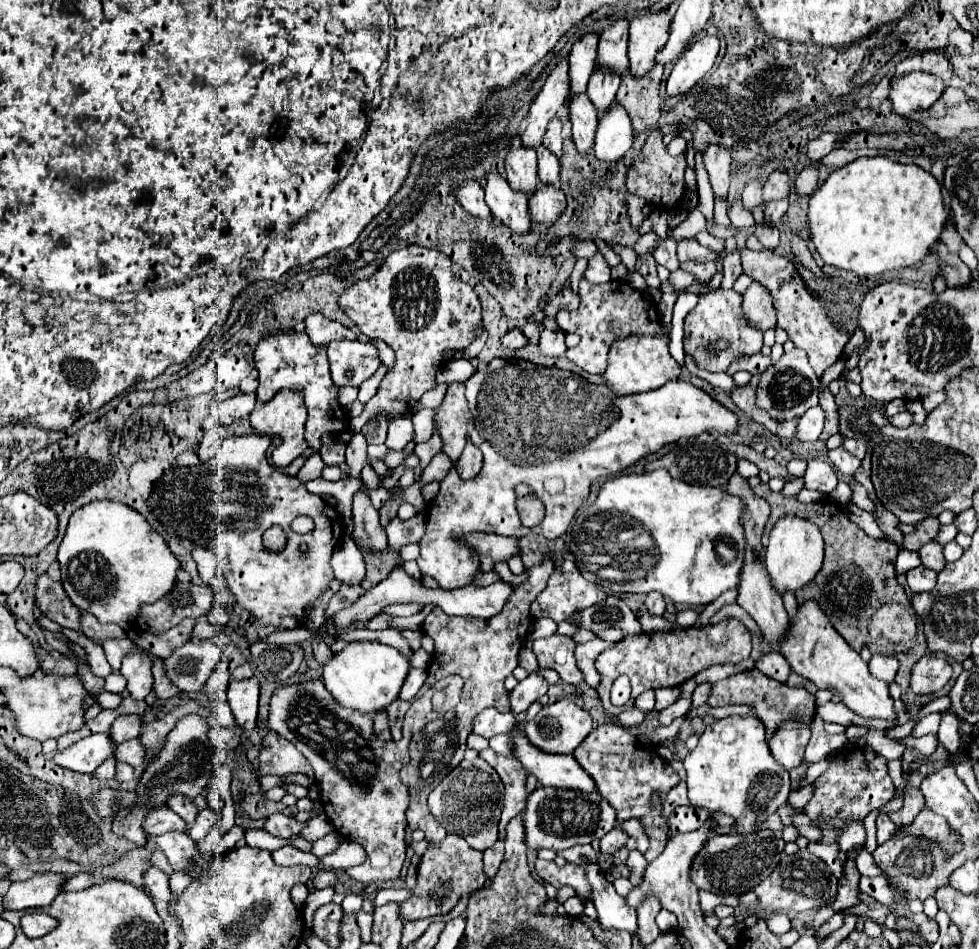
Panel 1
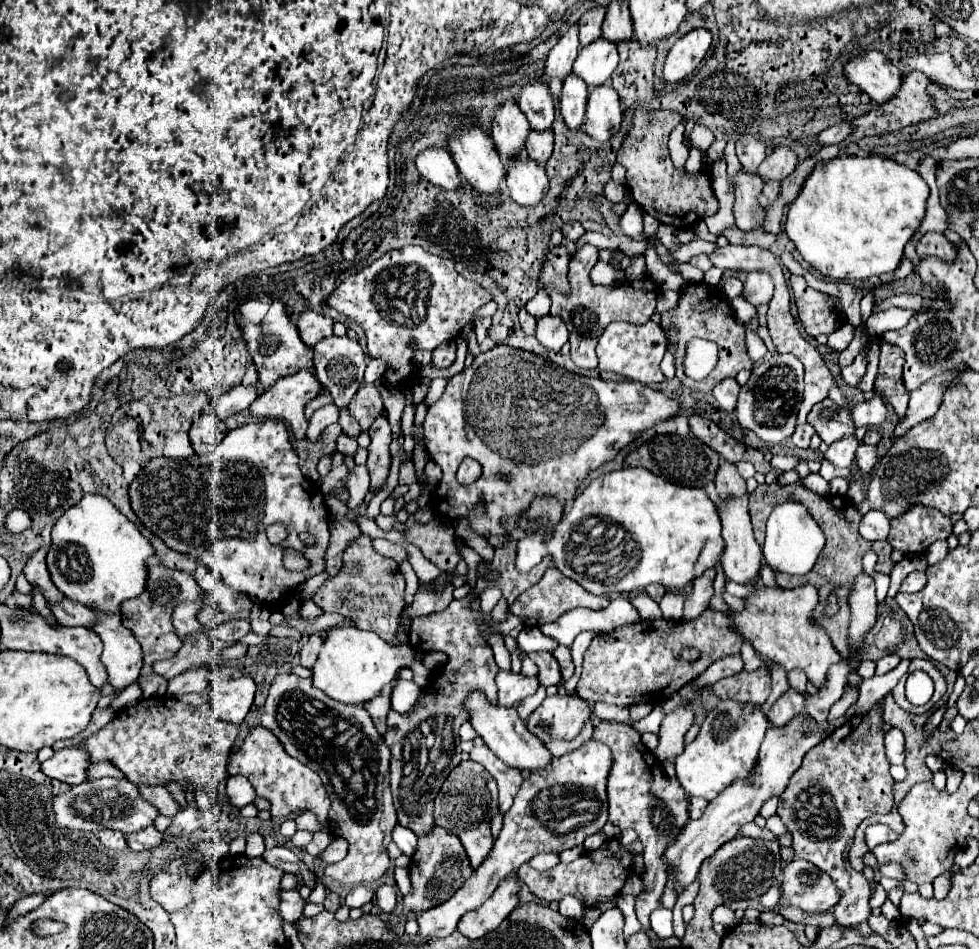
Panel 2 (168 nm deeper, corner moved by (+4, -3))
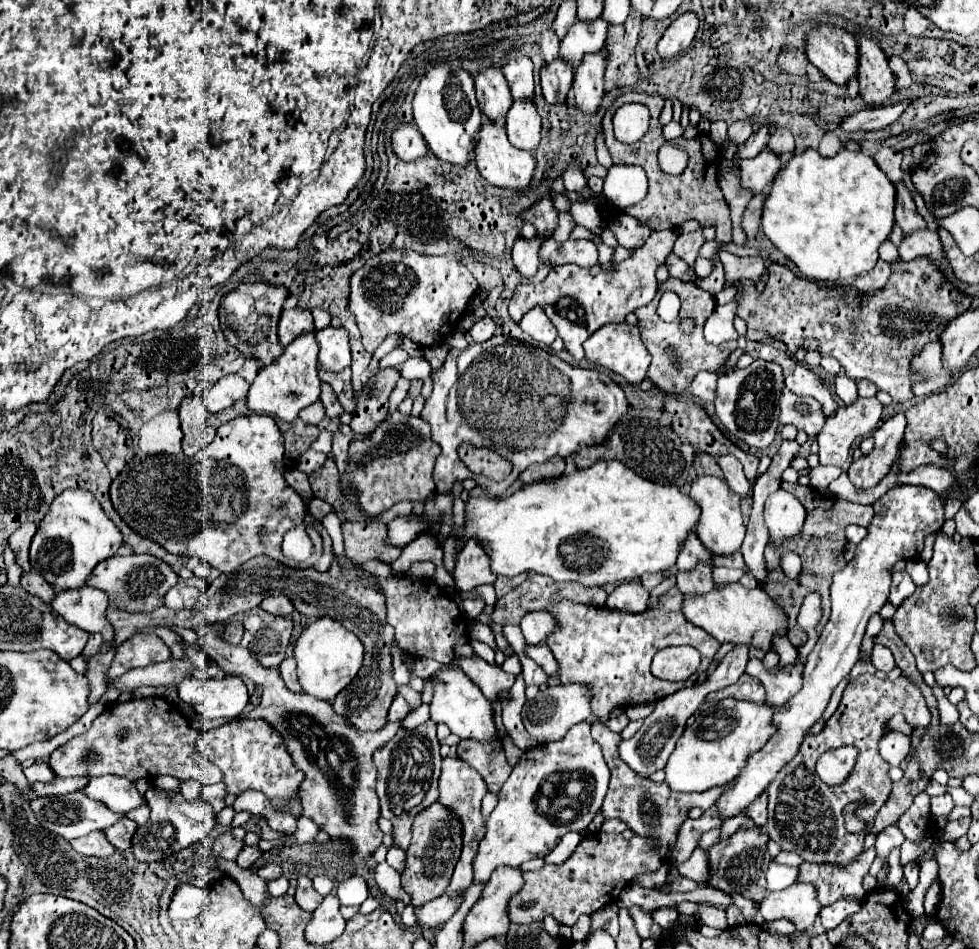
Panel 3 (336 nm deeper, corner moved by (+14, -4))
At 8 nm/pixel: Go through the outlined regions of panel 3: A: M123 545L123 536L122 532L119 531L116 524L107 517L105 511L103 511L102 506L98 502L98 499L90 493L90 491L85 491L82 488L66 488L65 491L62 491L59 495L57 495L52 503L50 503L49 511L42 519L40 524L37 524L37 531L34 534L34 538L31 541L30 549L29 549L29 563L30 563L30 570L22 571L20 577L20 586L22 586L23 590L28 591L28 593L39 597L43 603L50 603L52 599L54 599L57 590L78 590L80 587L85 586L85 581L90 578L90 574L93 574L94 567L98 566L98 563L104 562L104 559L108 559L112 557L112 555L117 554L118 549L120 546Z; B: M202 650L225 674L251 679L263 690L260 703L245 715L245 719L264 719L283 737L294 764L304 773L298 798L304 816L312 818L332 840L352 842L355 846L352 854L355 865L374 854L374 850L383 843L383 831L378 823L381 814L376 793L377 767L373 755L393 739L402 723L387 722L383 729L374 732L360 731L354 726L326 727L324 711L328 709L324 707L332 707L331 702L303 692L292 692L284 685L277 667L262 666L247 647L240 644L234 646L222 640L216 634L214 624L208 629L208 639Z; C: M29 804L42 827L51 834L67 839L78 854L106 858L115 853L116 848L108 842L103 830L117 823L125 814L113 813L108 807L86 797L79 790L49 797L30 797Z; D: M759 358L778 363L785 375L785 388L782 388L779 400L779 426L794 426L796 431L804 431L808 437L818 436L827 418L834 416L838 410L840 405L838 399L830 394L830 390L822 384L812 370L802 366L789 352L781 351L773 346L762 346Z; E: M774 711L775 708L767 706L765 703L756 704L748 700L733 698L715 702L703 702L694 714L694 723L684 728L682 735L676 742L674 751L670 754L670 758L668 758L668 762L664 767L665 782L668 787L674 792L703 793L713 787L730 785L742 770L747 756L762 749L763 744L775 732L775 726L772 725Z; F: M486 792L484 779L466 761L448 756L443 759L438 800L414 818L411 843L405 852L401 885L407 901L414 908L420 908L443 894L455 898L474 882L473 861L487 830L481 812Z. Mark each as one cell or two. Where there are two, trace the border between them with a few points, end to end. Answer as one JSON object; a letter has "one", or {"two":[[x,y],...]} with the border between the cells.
{"A":{"two":[[31,568],[44,579],[56,590]]},"B":"one","C":{"two":[[102,831],[91,830],[87,834],[77,836],[71,842]]},"D":{"two":[[785,388],[796,394],[814,397],[821,405],[822,412],[827,417]]},"E":"one","F":{"two":[[438,799],[460,820],[462,826],[459,859],[449,876],[445,893]]}}

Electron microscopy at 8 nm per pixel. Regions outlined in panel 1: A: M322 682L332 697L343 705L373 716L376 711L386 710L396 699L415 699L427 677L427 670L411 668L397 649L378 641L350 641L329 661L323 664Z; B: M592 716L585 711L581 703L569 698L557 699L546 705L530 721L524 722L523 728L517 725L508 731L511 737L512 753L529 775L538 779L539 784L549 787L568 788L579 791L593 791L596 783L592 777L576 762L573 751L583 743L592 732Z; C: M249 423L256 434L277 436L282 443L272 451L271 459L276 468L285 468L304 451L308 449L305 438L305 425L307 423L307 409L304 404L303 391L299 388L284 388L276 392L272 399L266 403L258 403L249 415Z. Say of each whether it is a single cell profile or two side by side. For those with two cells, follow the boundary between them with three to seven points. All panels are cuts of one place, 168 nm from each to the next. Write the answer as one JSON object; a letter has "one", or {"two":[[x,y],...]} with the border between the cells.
{"A":{"two":[[410,667],[397,694],[399,697]]},"B":{"two":[[523,728],[522,730],[527,738],[542,750],[552,753],[572,754]]},"C":"one"}

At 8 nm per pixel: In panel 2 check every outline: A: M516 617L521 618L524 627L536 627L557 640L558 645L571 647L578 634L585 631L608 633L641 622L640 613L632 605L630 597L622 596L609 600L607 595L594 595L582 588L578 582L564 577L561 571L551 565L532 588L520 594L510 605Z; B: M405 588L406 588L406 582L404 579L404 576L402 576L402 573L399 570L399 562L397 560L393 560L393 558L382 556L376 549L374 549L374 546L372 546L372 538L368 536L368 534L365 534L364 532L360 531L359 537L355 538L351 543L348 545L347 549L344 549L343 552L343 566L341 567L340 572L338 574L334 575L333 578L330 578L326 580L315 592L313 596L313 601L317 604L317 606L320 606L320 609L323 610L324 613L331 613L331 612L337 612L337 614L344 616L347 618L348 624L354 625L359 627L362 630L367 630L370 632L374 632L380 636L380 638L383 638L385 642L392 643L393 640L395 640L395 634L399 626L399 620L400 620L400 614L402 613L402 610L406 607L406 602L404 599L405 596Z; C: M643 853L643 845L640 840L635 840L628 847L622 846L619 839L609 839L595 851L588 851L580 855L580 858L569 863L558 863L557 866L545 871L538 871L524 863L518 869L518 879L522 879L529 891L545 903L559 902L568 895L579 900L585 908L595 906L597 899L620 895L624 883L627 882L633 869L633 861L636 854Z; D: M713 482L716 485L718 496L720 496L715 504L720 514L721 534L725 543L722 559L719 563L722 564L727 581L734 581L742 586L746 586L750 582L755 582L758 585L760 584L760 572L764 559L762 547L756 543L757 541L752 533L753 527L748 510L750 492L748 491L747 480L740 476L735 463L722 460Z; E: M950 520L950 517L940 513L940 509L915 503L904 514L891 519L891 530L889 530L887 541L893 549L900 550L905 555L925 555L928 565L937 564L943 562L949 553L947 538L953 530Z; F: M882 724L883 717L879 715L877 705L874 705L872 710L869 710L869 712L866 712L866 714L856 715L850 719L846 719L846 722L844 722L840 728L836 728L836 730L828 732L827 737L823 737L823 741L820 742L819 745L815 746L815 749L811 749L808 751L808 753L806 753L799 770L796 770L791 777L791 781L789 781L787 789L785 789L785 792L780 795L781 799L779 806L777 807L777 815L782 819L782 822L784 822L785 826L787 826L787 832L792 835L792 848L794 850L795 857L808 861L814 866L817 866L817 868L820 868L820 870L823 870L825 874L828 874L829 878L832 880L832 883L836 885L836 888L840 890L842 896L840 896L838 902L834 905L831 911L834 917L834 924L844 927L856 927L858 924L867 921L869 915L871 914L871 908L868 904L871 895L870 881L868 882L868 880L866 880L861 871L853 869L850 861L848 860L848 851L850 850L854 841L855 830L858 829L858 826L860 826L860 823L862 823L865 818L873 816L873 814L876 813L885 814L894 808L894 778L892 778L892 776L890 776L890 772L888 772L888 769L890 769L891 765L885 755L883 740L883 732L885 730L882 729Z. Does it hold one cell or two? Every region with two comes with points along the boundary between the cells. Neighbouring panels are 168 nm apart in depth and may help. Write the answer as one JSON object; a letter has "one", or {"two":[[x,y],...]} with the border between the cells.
{"A":{"two":[[611,600],[598,610],[587,607],[570,609],[554,621],[539,627]]},"B":"one","C":"one","D":{"two":[[748,497],[733,497],[719,499]]},"E":{"two":[[946,541],[944,539],[934,541],[926,549],[925,554]]},"F":"one"}

